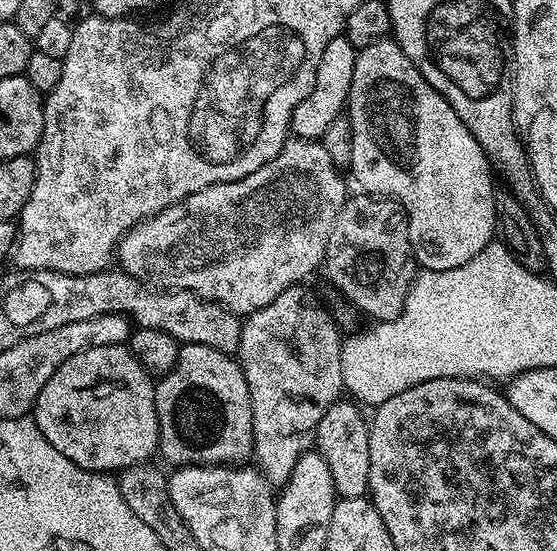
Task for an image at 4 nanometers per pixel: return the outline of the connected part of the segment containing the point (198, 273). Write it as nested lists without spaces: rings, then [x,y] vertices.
[[[288,138],[279,155],[261,165],[257,173],[249,173],[249,177],[237,181],[209,185],[132,227],[118,245],[118,266],[156,289],[191,291],[211,303],[228,307],[234,315],[251,315],[269,305],[273,297],[285,293],[285,289],[302,284],[306,280],[303,278],[318,267],[320,270],[327,257],[333,221],[337,221],[341,205],[349,198],[343,175],[333,165],[329,153],[325,153],[322,142]]]

